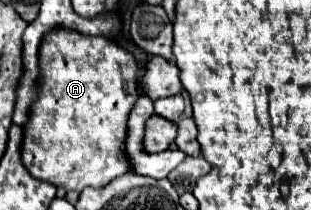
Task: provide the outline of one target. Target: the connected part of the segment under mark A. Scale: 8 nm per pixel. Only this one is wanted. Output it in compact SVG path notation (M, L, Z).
M55 27L49 33L45 33L45 37L41 39L39 45L39 89L37 89L37 99L33 101L31 109L29 109L29 117L27 123L23 125L23 147L21 147L21 159L23 165L27 167L27 171L41 181L47 181L55 187L63 187L65 191L83 191L85 187L105 187L107 183L111 183L111 179L117 179L119 175L125 175L131 171L131 163L127 159L127 151L123 151L123 141L127 139L127 121L129 121L129 113L135 105L135 101L139 99L139 89L137 89L137 71L139 65L135 61L135 57L125 51L121 45L117 45L111 39L103 39L101 35L81 35L79 31L71 31L65 27Z

